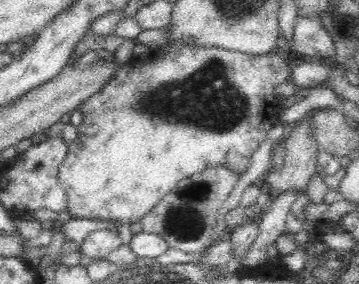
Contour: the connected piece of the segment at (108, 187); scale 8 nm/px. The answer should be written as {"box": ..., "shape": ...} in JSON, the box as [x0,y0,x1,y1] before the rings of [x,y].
{"box":[58,43,291,225],"shape":[[[175,43],[167,45],[168,50],[161,51],[145,62],[135,61],[134,59],[129,64],[121,65],[118,71],[115,71],[113,76],[95,94],[76,106],[77,109],[81,110],[83,120],[76,126],[77,137],[68,146],[68,153],[58,170],[58,185],[67,195],[67,211],[73,218],[104,220],[113,222],[113,224],[129,225],[140,222],[141,218],[147,215],[151,208],[159,204],[163,196],[171,192],[180,180],[193,176],[201,170],[209,168],[209,166],[224,164],[233,172],[241,175],[250,166],[249,162],[251,162],[251,156],[253,156],[255,150],[266,140],[268,126],[274,122],[281,100],[273,90],[275,90],[275,86],[282,82],[289,82],[291,74],[291,69],[284,54],[269,51],[262,55],[250,55],[219,47],[201,47],[189,44],[178,46]]]}

